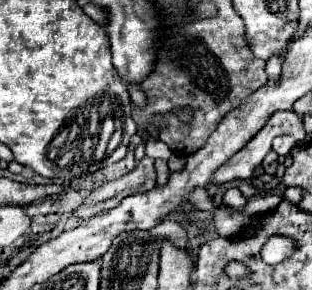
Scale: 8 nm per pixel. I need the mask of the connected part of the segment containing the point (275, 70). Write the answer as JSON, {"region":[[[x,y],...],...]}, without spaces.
{"region":[[[275,57],[275,59],[267,61],[265,71],[267,71],[267,77],[269,77],[271,81],[277,81],[277,79],[279,79],[279,75],[281,75],[281,65],[283,65],[283,57]]]}

